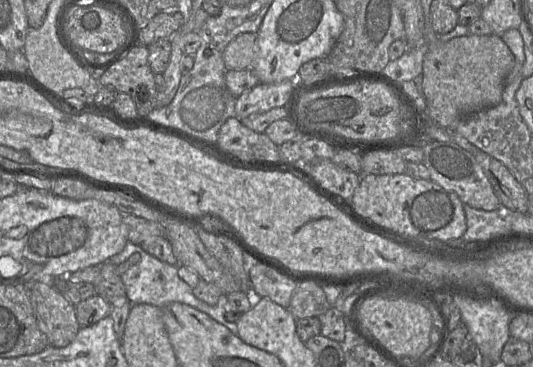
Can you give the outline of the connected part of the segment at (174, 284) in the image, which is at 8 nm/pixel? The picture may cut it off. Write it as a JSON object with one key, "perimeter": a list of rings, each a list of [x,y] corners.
{"perimeter":[[[129,241],[119,254],[112,256],[107,262],[116,268],[123,262],[127,261],[134,253],[140,255],[140,261],[137,264],[132,265],[121,275],[122,282],[126,288],[127,299],[132,305],[149,304],[162,309],[173,302],[183,303],[206,313],[212,319],[228,328],[234,335],[238,336],[237,324],[228,322],[225,317],[227,313],[226,305],[222,303],[210,306],[196,298],[193,294],[193,289],[179,277],[178,265],[175,266],[162,262],[148,254],[140,245]]]}

